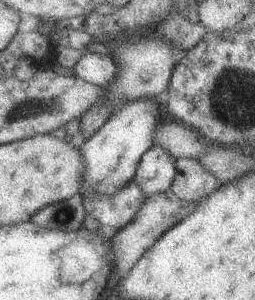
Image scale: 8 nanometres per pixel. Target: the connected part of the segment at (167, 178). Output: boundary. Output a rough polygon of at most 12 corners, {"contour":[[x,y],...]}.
{"contour":[[149,147],[133,180],[144,195],[171,186],[175,159],[162,147]]}

